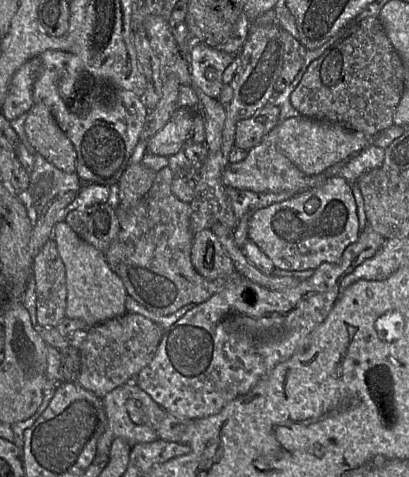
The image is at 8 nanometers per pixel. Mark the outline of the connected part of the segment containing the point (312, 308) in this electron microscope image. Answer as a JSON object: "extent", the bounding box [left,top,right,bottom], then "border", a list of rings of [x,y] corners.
{"extent":[135,225,385,420],"border":[[[367,225],[367,227],[364,228],[363,232],[360,233],[357,241],[346,247],[338,262],[322,263],[315,270],[312,276],[301,280],[300,283],[294,288],[289,288],[285,290],[270,290],[267,287],[262,287],[254,281],[251,281],[245,277],[240,280],[235,280],[234,283],[231,283],[229,286],[216,292],[205,302],[195,305],[192,309],[186,312],[175,324],[173,324],[171,327],[164,331],[157,352],[155,353],[151,362],[138,373],[135,378],[136,383],[141,389],[143,389],[148,395],[150,395],[150,397],[155,402],[157,402],[167,413],[171,413],[177,417],[185,417],[195,420],[219,413],[229,402],[239,396],[248,393],[262,378],[268,375],[276,365],[288,360],[302,348],[305,339],[319,324],[321,324],[326,319],[330,310],[338,299],[339,286],[342,279],[347,274],[351,273],[363,261],[374,256],[384,244],[384,241],[385,239],[380,234],[378,234]]]}

